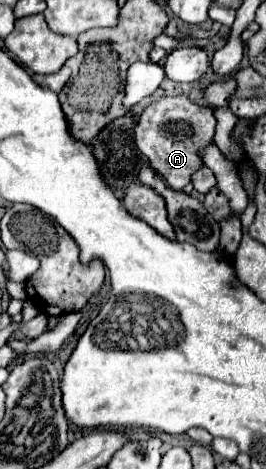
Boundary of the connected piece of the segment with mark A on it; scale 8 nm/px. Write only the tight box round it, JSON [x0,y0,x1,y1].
[134,95,216,191]

